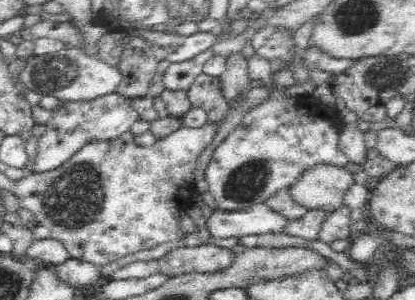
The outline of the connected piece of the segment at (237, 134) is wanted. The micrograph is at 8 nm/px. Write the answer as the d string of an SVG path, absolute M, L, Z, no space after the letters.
M285 93L283 99L273 99L261 107L253 107L215 148L205 170L205 181L211 197L219 205L219 210L243 211L252 205L263 203L280 189L292 186L310 167L319 164L344 167L349 163L348 157L339 149L338 137L341 129L333 123L333 111L329 115L323 115L325 109L321 107L303 107L299 111L299 105L301 103L297 99Z

